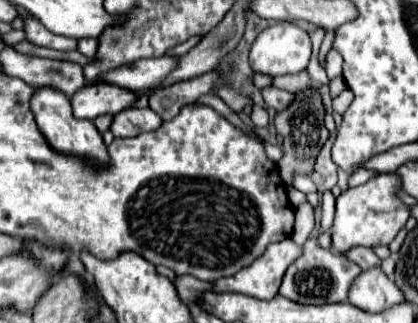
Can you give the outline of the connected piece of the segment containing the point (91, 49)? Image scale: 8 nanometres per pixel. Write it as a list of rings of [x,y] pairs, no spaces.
[[[83,39],[77,43],[77,51],[81,51],[87,57],[93,57],[97,53],[97,47],[99,47],[97,39]]]

